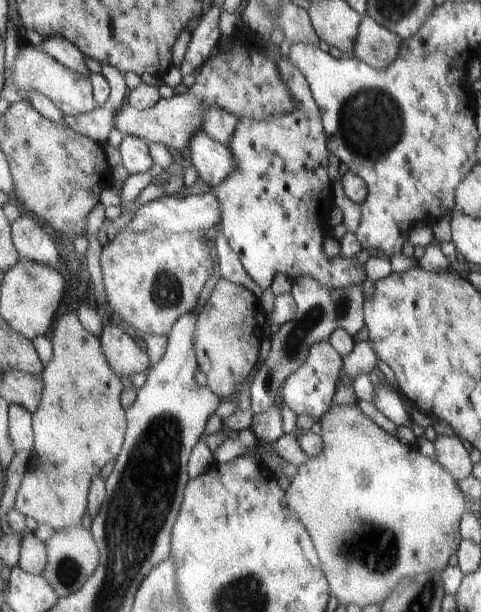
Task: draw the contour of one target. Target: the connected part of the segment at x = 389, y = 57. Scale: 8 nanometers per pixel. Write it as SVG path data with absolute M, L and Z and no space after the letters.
M364 16L358 26L358 39L354 55L374 69L384 71L394 65L401 53L402 38L382 27L372 16Z

